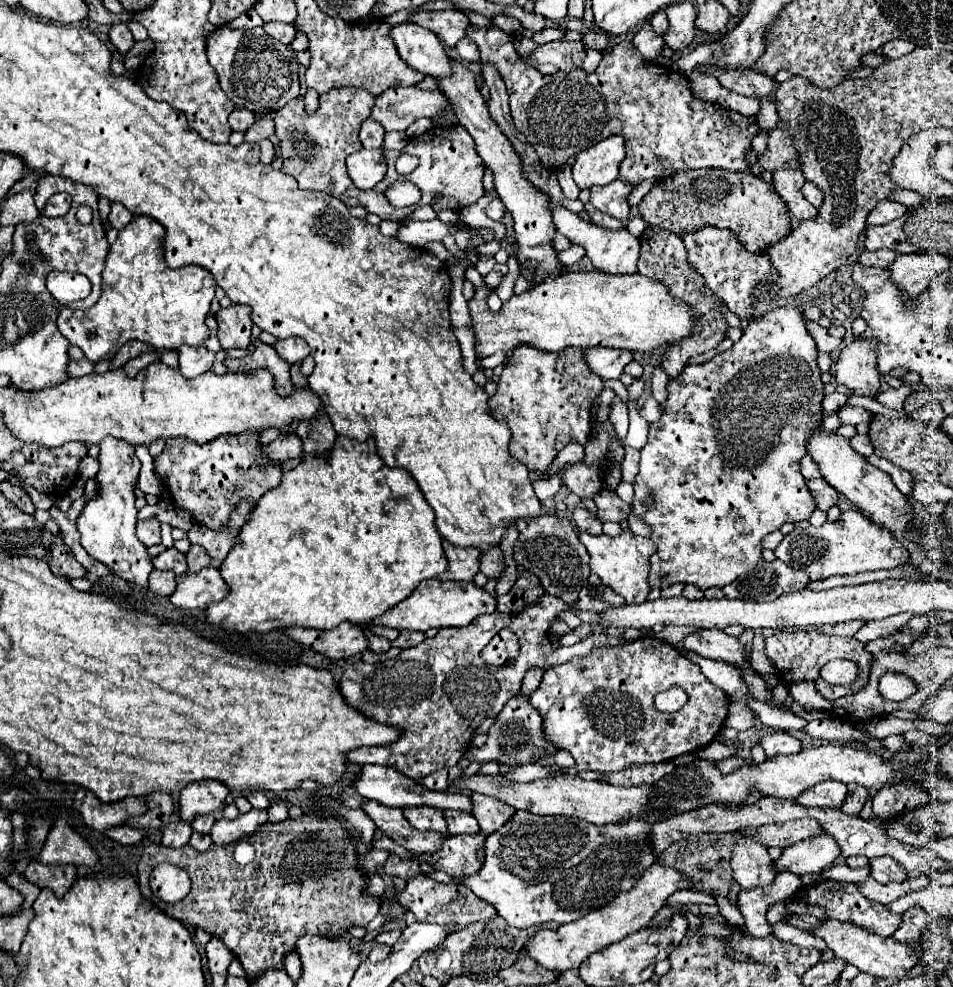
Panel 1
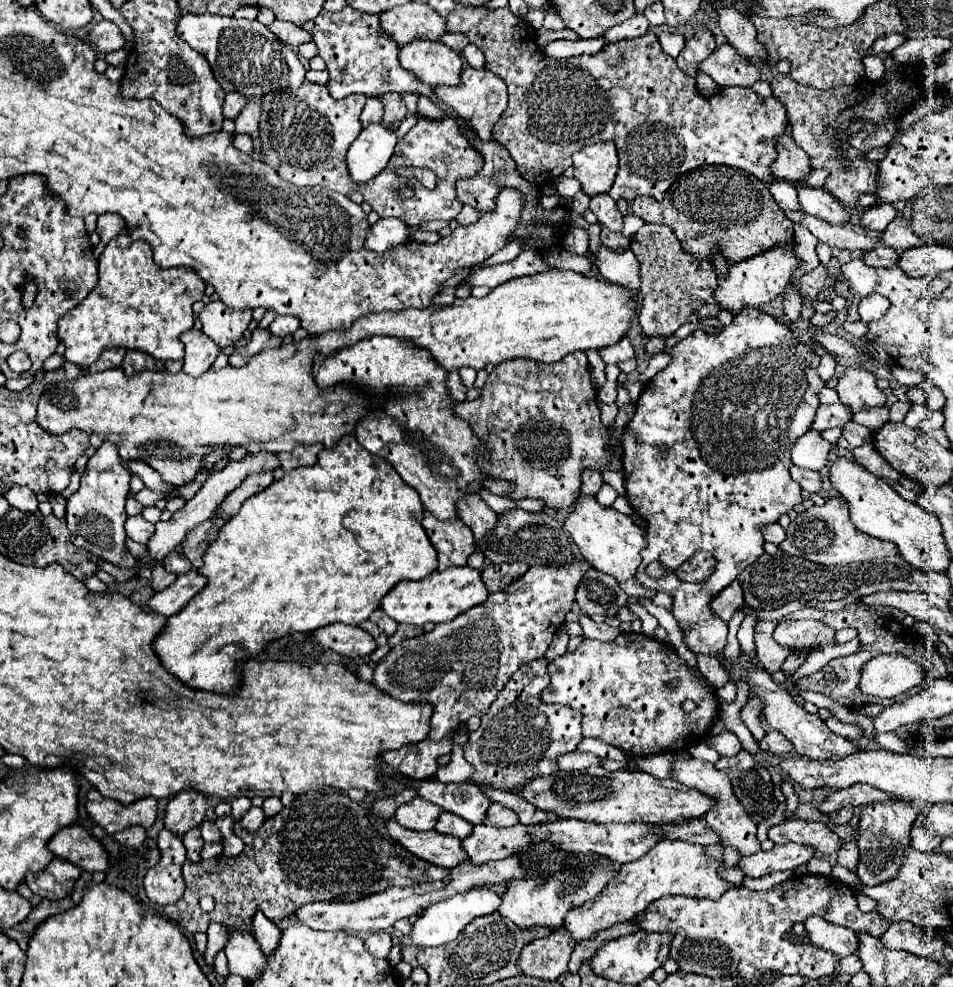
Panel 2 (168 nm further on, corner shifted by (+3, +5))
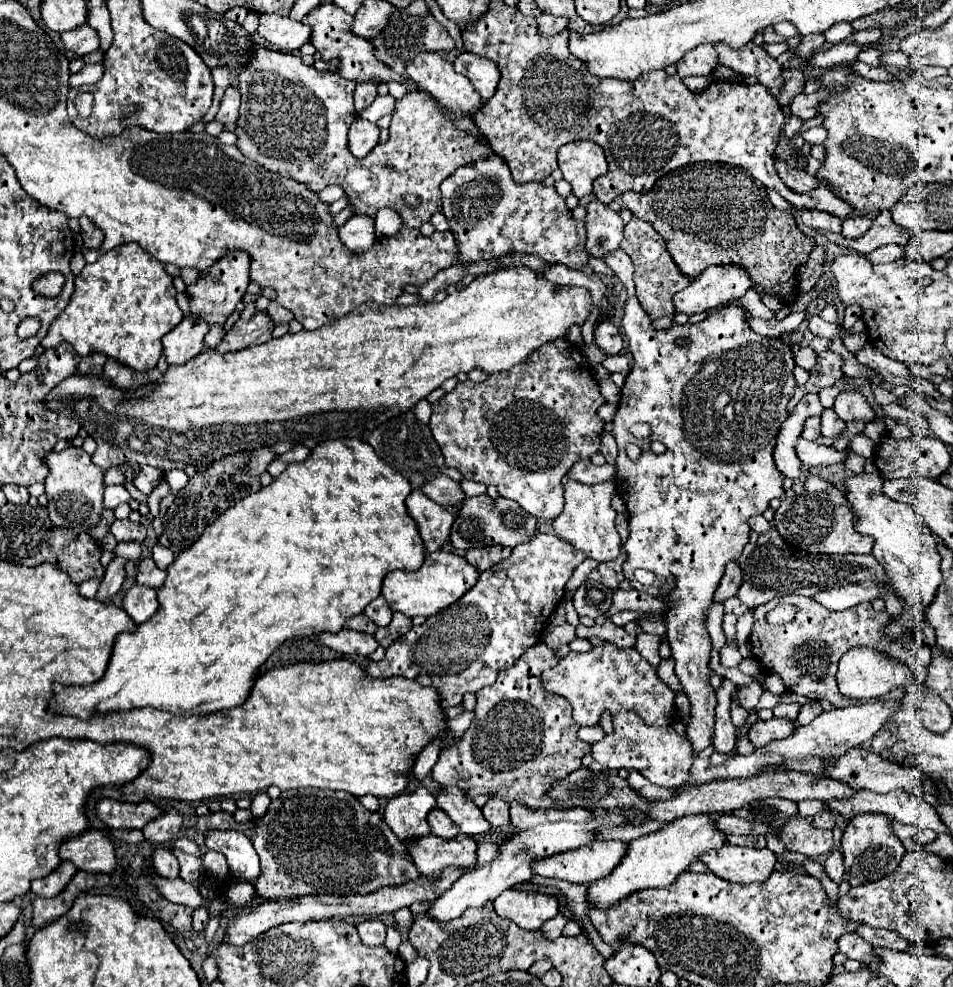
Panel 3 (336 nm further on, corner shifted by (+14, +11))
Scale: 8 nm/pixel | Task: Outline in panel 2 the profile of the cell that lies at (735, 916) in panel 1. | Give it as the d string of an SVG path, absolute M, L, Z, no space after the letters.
M661 840L657 846L653 846L653 850L649 850L649 854L645 854L637 862L621 866L621 872L609 882L609 886L599 896L579 908L569 910L563 928L571 934L573 944L579 944L583 940L595 938L599 932L619 922L639 916L647 910L651 902L669 894L717 900L725 890L729 890L729 882L719 878L719 864L721 860L707 858L703 846L687 844L681 840Z

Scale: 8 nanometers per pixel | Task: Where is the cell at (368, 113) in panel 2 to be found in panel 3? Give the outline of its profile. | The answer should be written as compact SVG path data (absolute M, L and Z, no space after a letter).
M356 84L356 90L354 90L356 112L362 112L372 104L372 100L376 98L376 88L378 84Z

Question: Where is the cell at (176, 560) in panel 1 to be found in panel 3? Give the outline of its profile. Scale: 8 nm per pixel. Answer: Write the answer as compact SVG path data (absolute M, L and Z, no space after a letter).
M156 544L156 546L152 548L152 558L154 558L156 566L164 570L166 566L172 564L172 560L174 560L174 552L170 552L170 548L164 548L164 546Z

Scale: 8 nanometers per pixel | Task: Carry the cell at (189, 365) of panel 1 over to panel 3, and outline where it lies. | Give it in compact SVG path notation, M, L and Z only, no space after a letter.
M192 312L184 314L182 322L162 338L168 364L186 364L190 358L198 356L204 348L206 332L206 320L194 316Z

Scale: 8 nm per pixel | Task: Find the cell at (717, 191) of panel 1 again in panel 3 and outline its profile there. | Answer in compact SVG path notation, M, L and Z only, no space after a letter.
M706 162L688 164L662 176L650 192L644 194L624 192L622 202L636 218L646 220L656 228L656 232L664 238L672 260L676 262L678 270L684 276L696 278L712 264L718 266L736 264L748 272L750 280L754 282L754 288L784 298L782 302L786 306L796 302L800 294L798 268L806 264L808 254L812 252L816 242L798 228L790 212L782 212L772 206L772 202L766 196L764 184L754 180L750 172L746 172L744 168L730 164L706 164Z

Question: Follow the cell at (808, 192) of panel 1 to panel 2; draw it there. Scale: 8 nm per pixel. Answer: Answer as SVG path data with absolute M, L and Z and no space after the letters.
M797 188L799 204L807 214L815 214L823 220L829 220L831 224L841 224L849 220L847 210L825 190L825 188Z

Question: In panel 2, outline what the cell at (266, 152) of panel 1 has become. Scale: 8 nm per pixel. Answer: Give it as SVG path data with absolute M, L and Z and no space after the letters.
M235 134L235 140L233 140L233 144L235 144L235 148L237 150L241 150L241 152L245 152L247 156L251 156L253 154L253 138L251 136L239 136L239 134Z

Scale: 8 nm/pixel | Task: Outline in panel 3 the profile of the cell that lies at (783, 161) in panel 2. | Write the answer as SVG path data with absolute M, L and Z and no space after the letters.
M776 160L776 170L778 170L778 176L782 178L782 182L790 190L794 190L794 192L806 194L806 192L810 192L810 190L814 190L814 188L820 186L820 182L814 176L810 176L808 172L802 172L802 170L798 172L796 168L790 168L786 162Z

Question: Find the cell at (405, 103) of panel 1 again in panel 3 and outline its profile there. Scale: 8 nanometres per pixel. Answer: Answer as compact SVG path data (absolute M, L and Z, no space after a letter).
M460 52L458 58L454 60L454 66L458 66L458 72L472 82L472 86L476 88L476 92L482 96L484 102L492 98L500 80L500 72L490 58L482 58L470 52Z

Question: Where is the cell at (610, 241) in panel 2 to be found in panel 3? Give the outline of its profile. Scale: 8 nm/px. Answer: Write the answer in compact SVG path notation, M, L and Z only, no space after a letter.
M616 250L616 252L610 252L610 254L606 256L606 264L616 272L618 280L626 286L628 296L634 296L634 294L636 294L636 290L634 290L634 280L632 280L634 266L632 266L630 256L626 256L622 250Z

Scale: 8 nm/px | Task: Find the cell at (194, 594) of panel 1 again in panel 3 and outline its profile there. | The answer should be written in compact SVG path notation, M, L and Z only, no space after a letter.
M134 584L124 600L122 600L122 610L136 622L146 622L148 618L152 618L158 610L158 600L156 600L156 590L154 588L144 588Z

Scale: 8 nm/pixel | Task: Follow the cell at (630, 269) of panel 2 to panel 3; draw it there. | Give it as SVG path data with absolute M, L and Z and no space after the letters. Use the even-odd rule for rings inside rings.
M628 298L622 328L628 336L628 346L634 356L630 376L626 376L626 384L620 390L622 398L618 412L612 422L614 438L620 448L616 460L616 492L622 496L630 512L630 538L624 544L628 554L624 562L624 576L630 580L632 588L644 590L652 596L660 596L660 584L676 582L676 588L664 596L670 606L664 616L668 628L666 636L672 648L672 658L676 662L674 672L692 704L690 720L686 724L686 738L694 748L694 756L698 756L706 746L712 744L716 708L716 692L708 684L712 642L704 628L704 620L708 608L712 606L720 578L724 576L724 566L730 560L738 560L744 544L748 542L748 518L762 514L772 498L780 498L784 494L784 476L778 472L772 460L772 452L780 424L788 418L786 404L796 390L796 380L792 376L796 362L794 352L780 338L764 338L752 332L746 324L744 310L736 304L718 308L700 324L676 324L672 330L658 332L652 328L652 320L636 302L636 298ZM680 336L690 338L690 344L680 348L676 344L676 338ZM636 422L650 424L652 436L646 440L634 438L628 428ZM654 440L666 444L668 452L654 454L650 450L650 442ZM630 442L642 448L642 456L636 462L630 460L624 450ZM638 568L654 572L654 584L642 586L632 576Z

